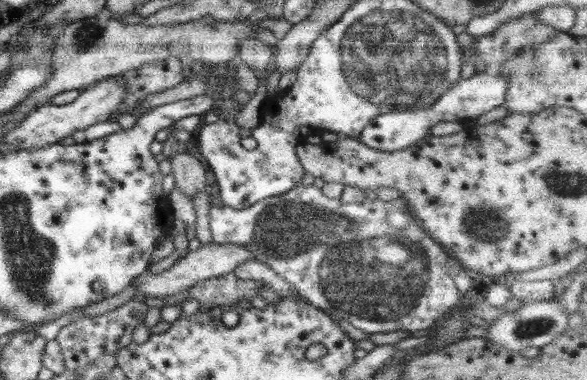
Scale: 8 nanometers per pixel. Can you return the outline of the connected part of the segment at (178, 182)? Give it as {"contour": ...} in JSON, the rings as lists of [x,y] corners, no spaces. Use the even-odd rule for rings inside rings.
{"contour":[[[187,152],[177,154],[171,158],[172,175],[175,177],[175,187],[181,194],[193,199],[202,192],[206,186],[205,168],[201,162]]]}

